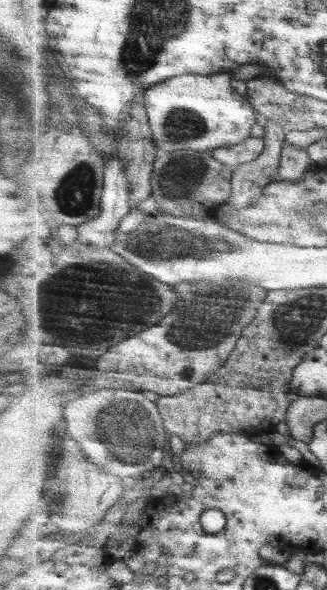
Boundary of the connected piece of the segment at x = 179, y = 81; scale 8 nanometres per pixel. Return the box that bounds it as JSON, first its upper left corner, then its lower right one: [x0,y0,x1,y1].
[145,71,258,151]

